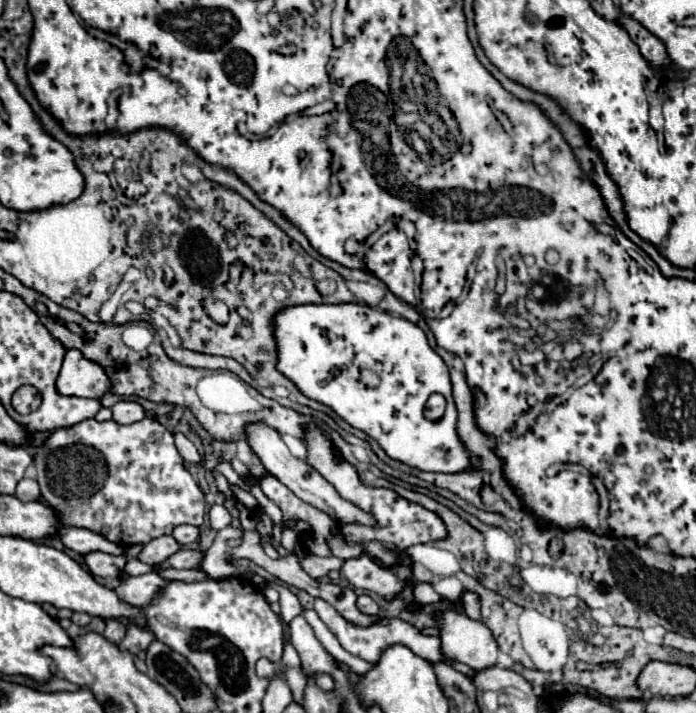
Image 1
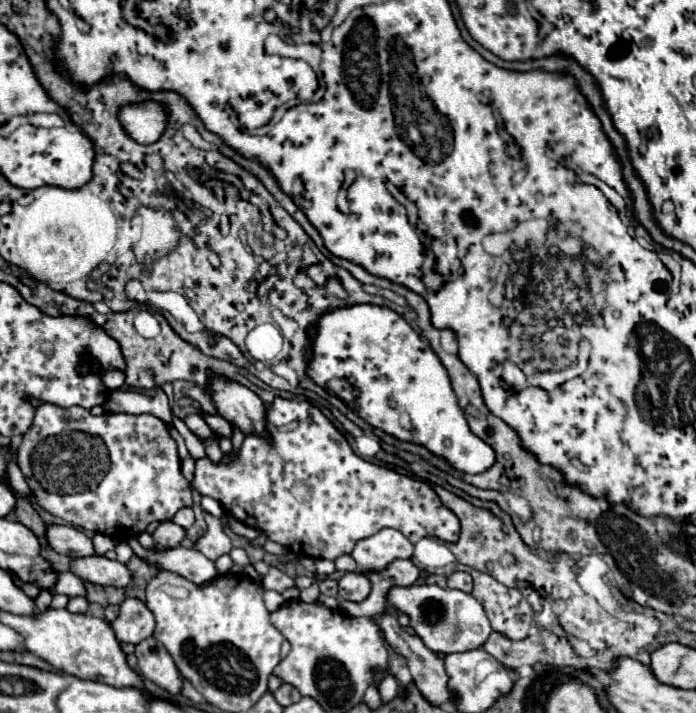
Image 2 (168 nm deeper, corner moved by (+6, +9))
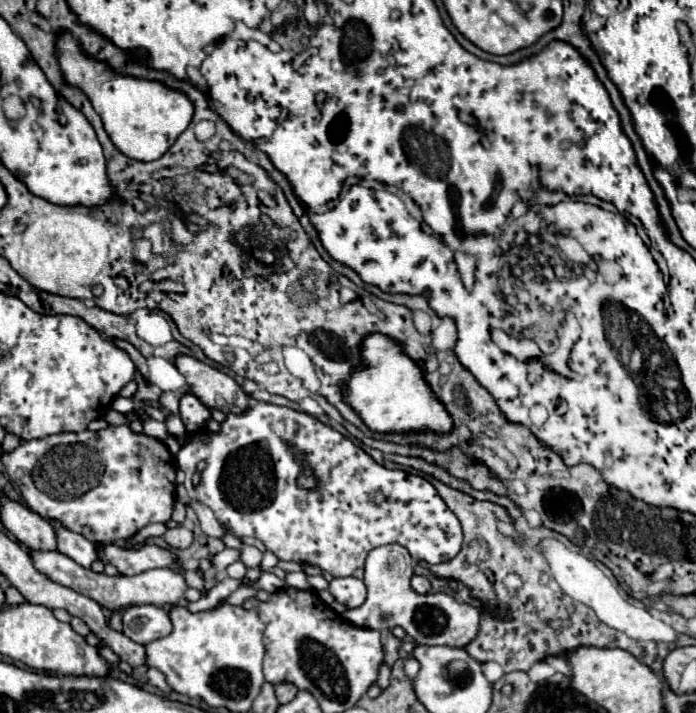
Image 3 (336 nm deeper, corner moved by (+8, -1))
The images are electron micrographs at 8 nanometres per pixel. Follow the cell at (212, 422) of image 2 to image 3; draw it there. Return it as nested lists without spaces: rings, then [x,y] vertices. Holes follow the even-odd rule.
[[[190,392],[180,398],[180,418],[190,434],[200,432],[206,428],[206,422],[212,418],[210,410],[202,406],[202,402]]]

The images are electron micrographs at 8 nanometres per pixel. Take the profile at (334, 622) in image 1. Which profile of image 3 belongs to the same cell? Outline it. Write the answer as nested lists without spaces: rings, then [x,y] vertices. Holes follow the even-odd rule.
[[[288,572],[286,574],[286,584],[290,588],[296,588],[296,590],[308,590],[310,588],[304,572]]]

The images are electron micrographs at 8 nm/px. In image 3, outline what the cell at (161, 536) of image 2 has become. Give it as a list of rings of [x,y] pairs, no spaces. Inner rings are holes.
[[[178,526],[178,528],[172,528],[172,530],[166,530],[164,534],[164,540],[170,544],[170,548],[174,550],[182,550],[182,548],[188,548],[192,544],[192,530],[188,530],[186,526]]]

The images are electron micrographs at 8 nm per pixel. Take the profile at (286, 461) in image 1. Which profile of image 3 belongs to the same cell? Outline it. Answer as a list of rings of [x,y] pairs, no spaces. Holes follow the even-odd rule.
[[[176,356],[176,368],[206,408],[216,408],[224,414],[244,414],[248,410],[248,394],[228,374],[192,356]]]

